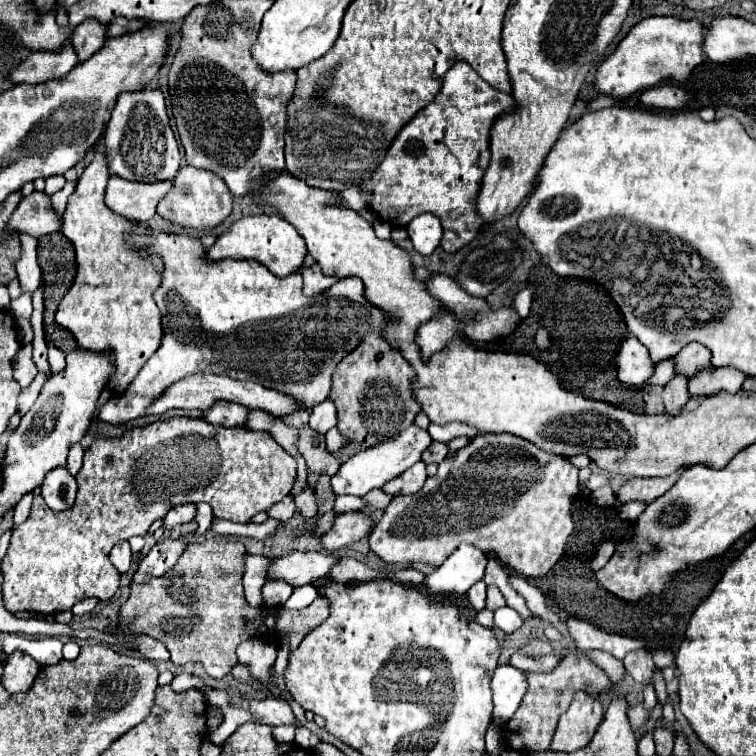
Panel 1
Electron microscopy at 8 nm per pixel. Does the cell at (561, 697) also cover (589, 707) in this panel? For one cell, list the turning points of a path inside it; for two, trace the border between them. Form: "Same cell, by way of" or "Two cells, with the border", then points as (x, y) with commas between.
Two cells, with the border (549, 751), (557, 722), (563, 715), (563, 712), (566, 712), (567, 708), (573, 703), (576, 695), (581, 691), (599, 699)

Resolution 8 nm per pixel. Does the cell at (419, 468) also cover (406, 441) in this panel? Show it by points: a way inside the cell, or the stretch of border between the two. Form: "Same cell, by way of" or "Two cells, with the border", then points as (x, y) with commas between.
Two cells, with the border (381, 489), (383, 484), (386, 484), (389, 480), (394, 480), (397, 476), (401, 475), (401, 472), (404, 472), (407, 468), (420, 461)

